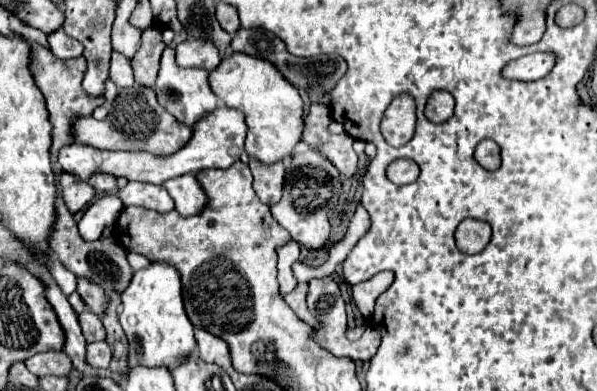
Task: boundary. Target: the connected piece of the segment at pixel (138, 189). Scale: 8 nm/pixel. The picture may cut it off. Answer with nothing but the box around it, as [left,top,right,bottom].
[117,181,173,213]

